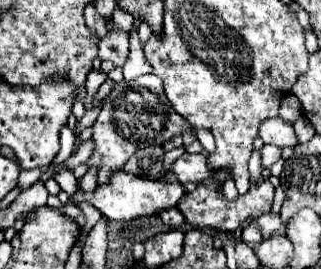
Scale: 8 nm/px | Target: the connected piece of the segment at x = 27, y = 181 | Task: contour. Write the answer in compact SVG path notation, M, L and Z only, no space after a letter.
M37 167L37 169L29 169L29 171L21 171L21 175L19 175L19 189L23 191L23 189L29 189L37 179L39 179L39 175L45 171L45 167Z

